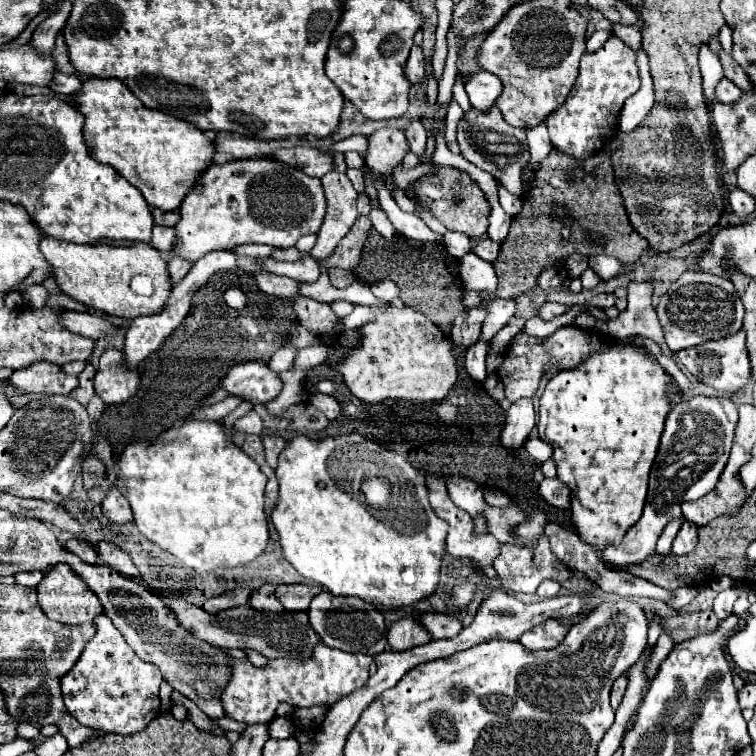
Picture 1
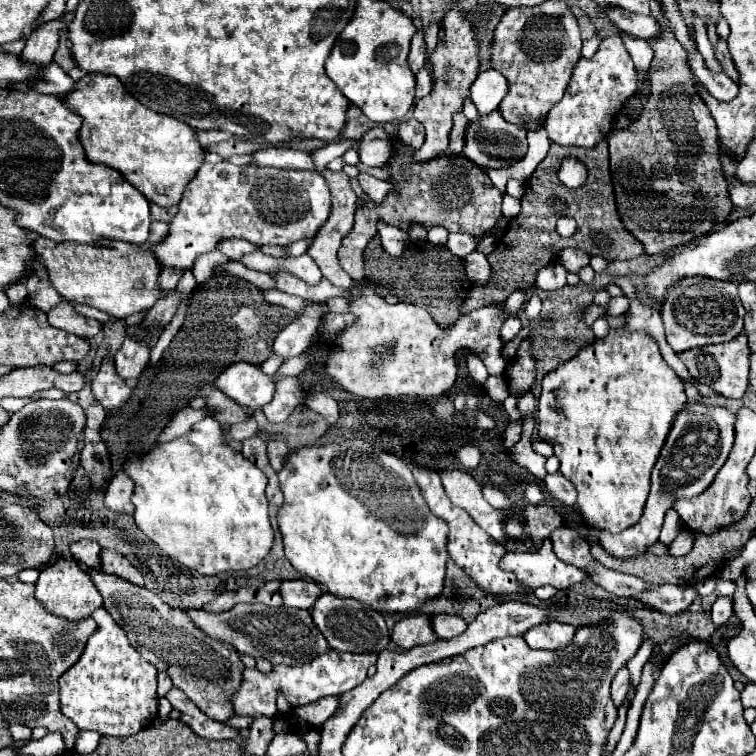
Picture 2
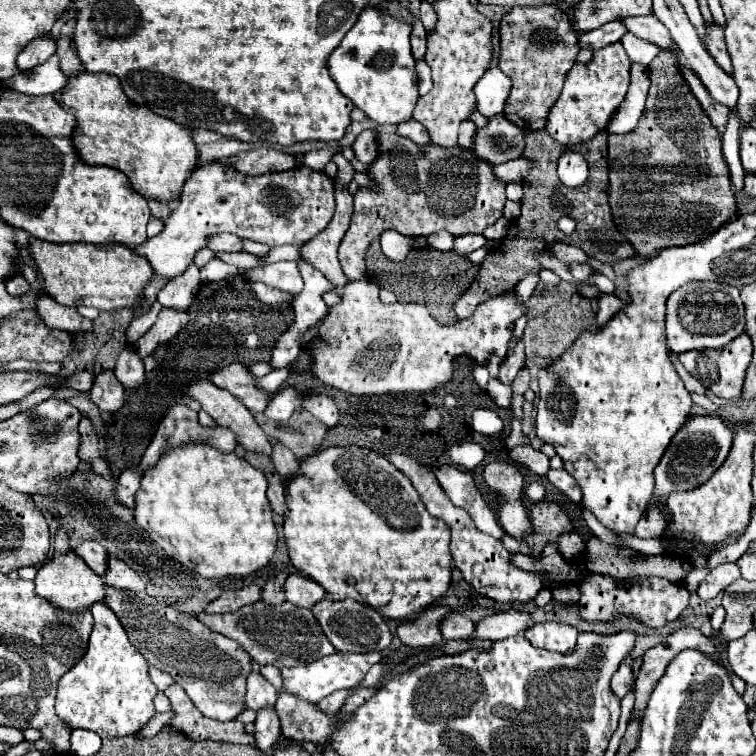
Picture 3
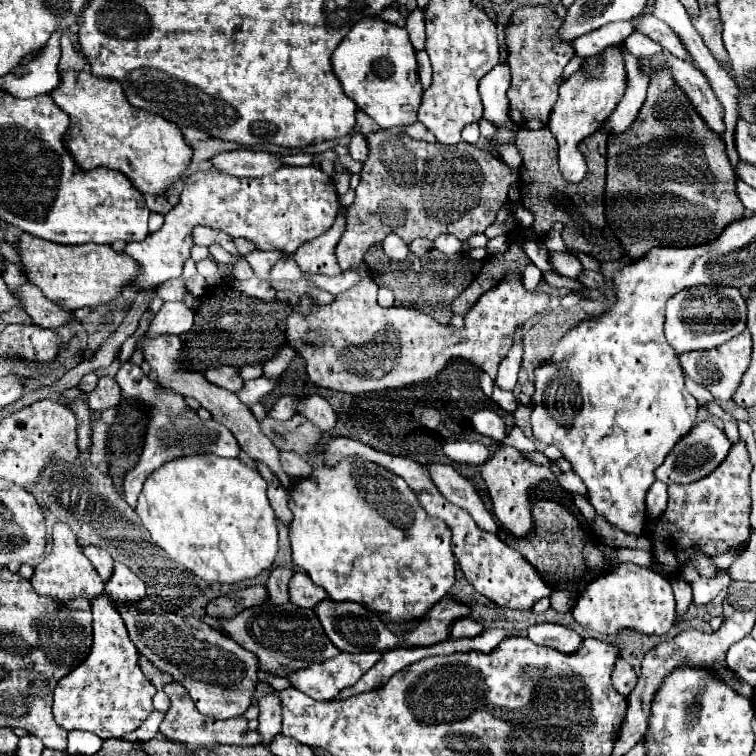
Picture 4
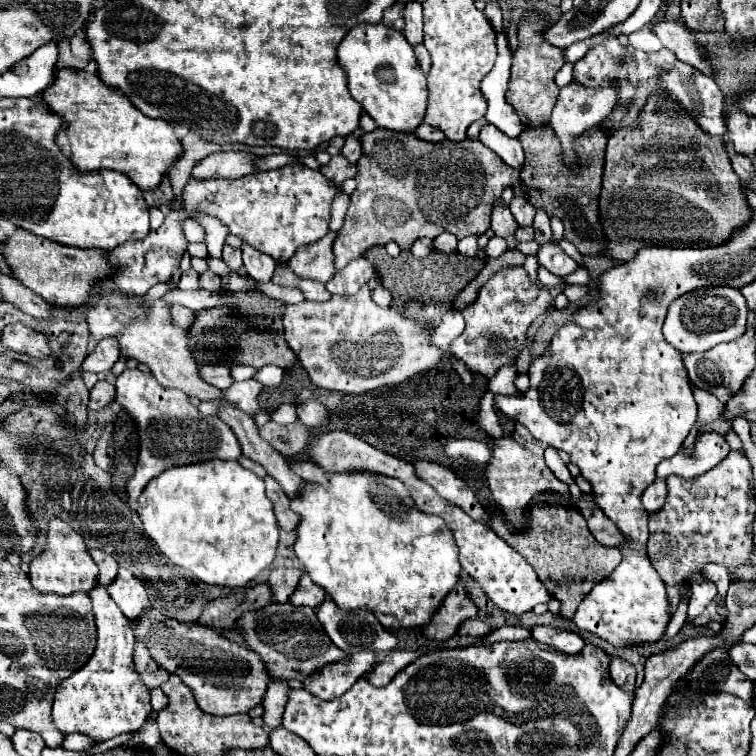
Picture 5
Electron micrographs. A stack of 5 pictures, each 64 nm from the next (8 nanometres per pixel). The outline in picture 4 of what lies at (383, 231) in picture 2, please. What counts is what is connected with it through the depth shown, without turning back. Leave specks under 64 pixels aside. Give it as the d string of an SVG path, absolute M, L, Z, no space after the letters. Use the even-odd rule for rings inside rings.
M390 234L384 242L382 242L382 246L384 246L384 252L386 252L386 256L390 256L392 260L406 260L406 256L408 256L408 246L396 236L396 234Z

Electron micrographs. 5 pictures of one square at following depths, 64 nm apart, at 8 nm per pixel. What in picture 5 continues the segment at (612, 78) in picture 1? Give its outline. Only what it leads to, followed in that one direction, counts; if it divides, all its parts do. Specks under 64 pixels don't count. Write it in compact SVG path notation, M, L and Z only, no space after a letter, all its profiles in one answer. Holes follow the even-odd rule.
M570 82L568 86L564 86L560 90L560 96L558 96L558 102L554 106L554 112L552 112L552 118L550 118L550 126L554 128L554 132L558 134L562 146L564 146L564 162L574 162L576 160L576 154L574 154L574 140L576 136L580 136L586 128L594 128L598 126L616 106L616 100L618 100L618 90L616 88L584 88L576 82Z

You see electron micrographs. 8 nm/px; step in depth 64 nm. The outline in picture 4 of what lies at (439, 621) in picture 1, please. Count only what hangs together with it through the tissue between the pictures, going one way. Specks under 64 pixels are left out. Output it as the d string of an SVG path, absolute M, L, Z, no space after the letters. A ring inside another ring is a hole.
M468 616L468 618L460 618L452 624L452 638L454 640L456 638L474 638L474 636L480 636L484 630L486 628L480 622L476 622L472 616Z

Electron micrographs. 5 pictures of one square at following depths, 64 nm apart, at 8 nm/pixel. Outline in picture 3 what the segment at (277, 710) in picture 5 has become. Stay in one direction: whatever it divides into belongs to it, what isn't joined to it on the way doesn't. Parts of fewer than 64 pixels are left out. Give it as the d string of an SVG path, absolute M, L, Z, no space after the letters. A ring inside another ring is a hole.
M276 708L260 710L254 722L254 738L256 738L256 748L260 748L262 752L268 752L280 738L280 718L276 714Z

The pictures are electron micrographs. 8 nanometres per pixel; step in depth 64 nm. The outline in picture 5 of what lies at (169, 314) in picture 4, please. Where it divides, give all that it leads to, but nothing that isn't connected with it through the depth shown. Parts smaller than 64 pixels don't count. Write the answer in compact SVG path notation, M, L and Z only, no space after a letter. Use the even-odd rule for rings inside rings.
M174 304L174 306L172 306L172 320L174 320L174 324L176 324L178 328L188 330L190 324L192 324L192 320L194 320L194 312L188 310L186 306Z

